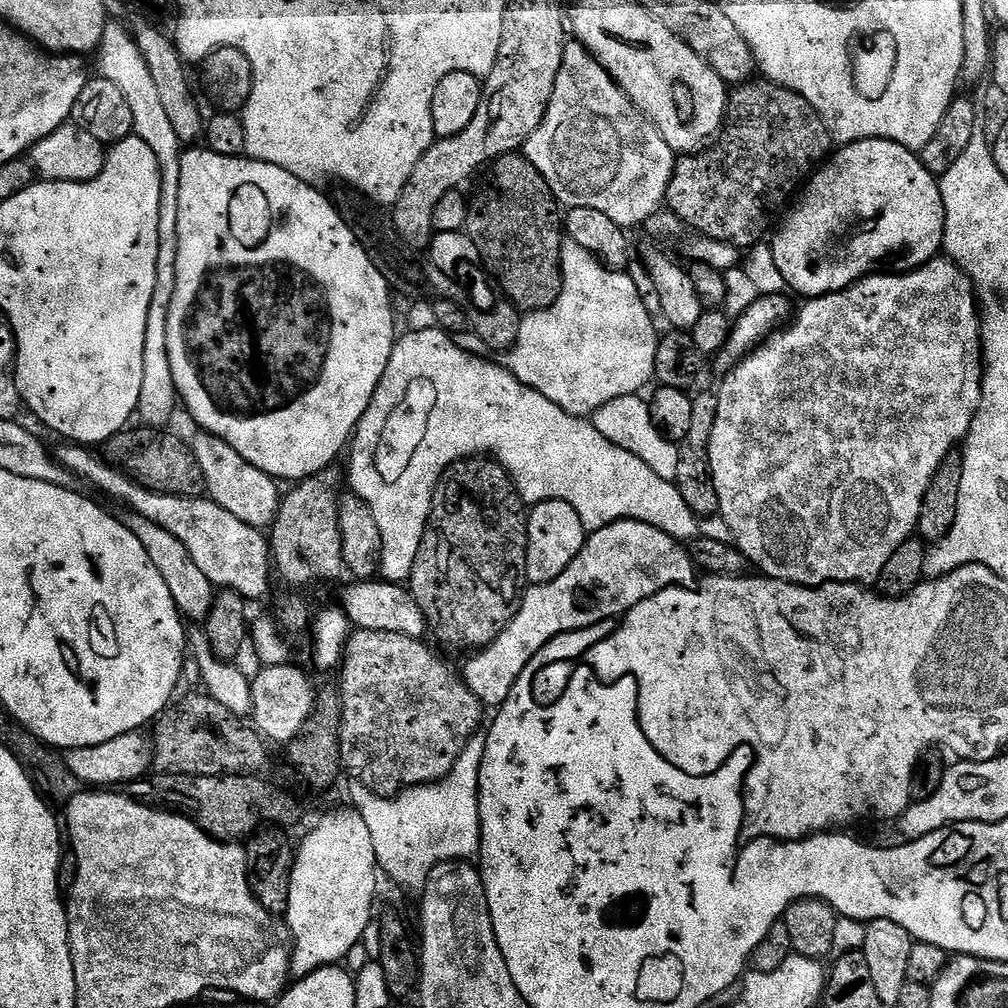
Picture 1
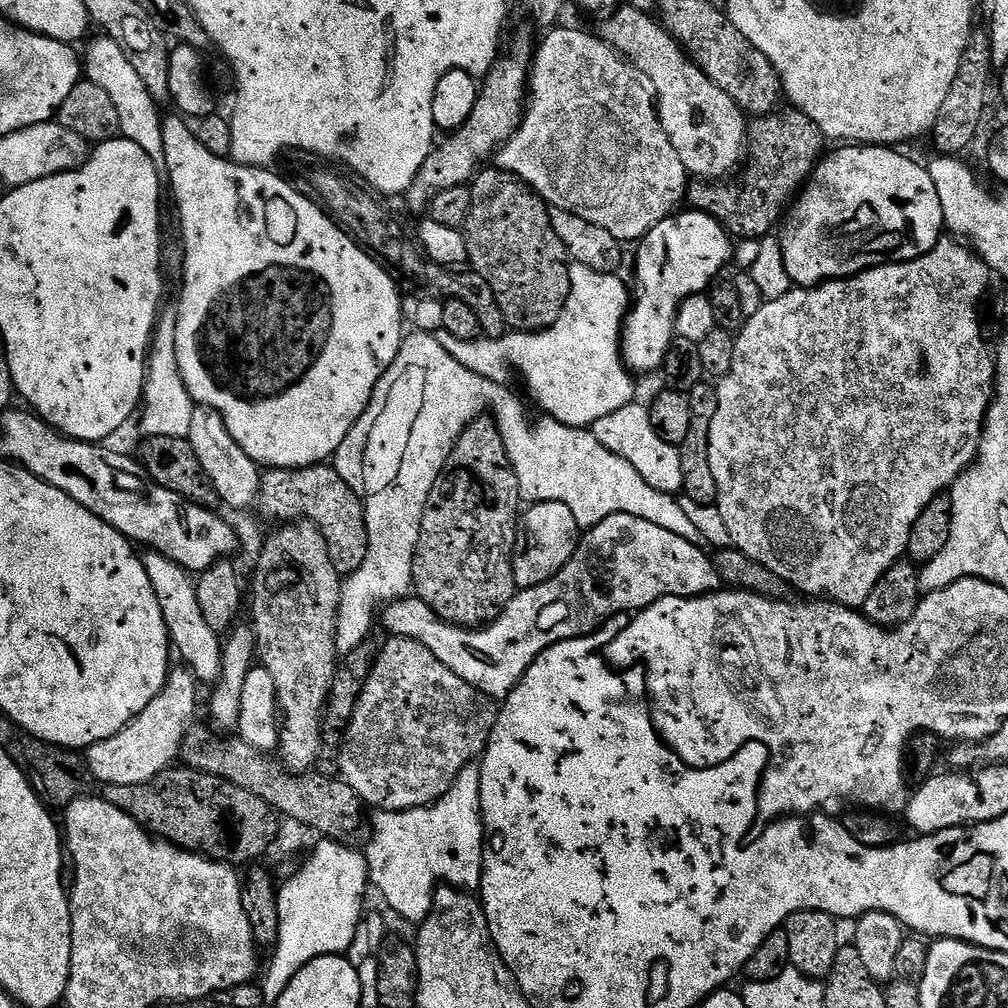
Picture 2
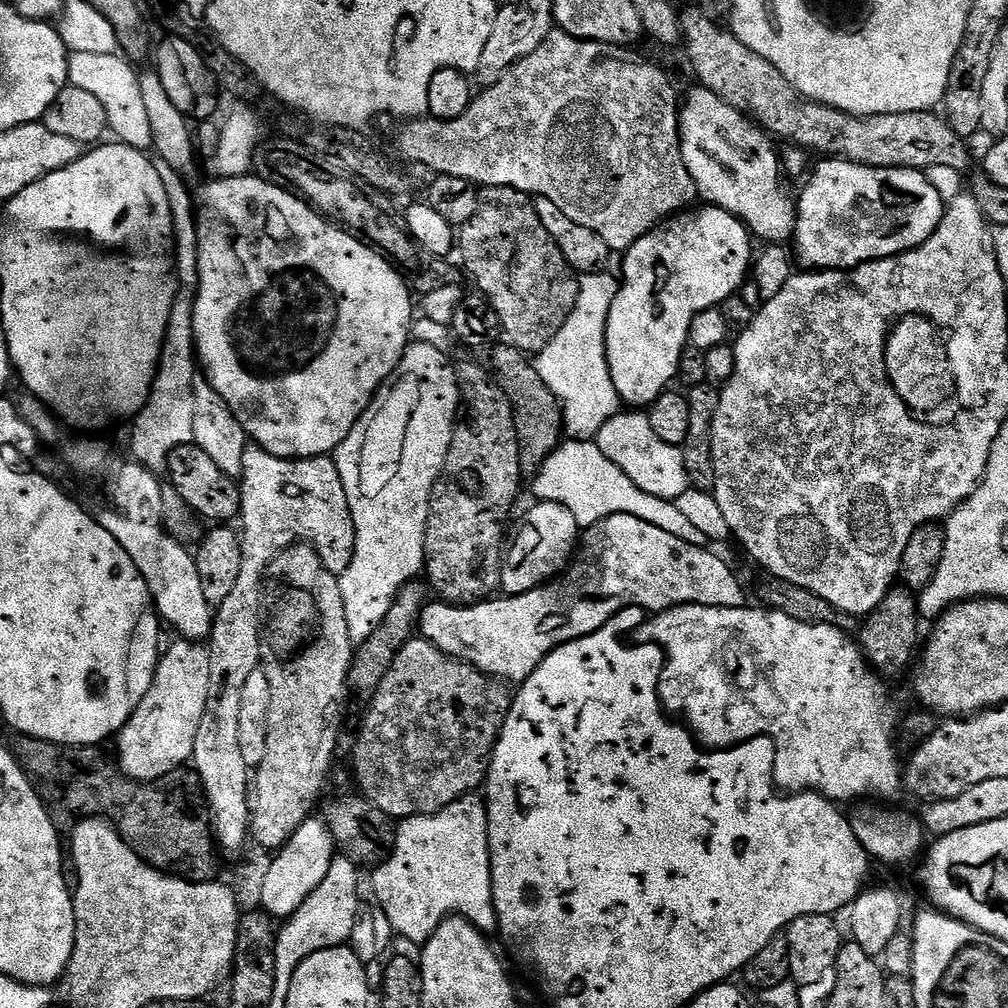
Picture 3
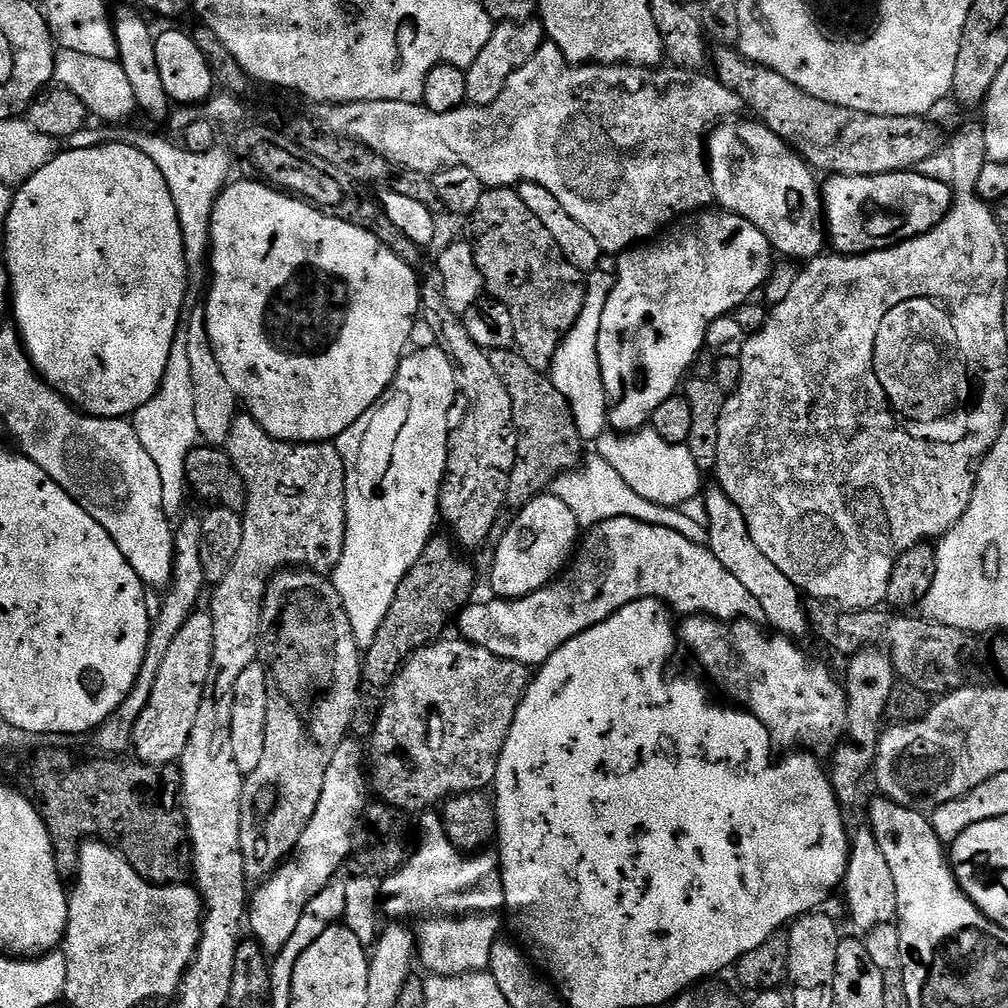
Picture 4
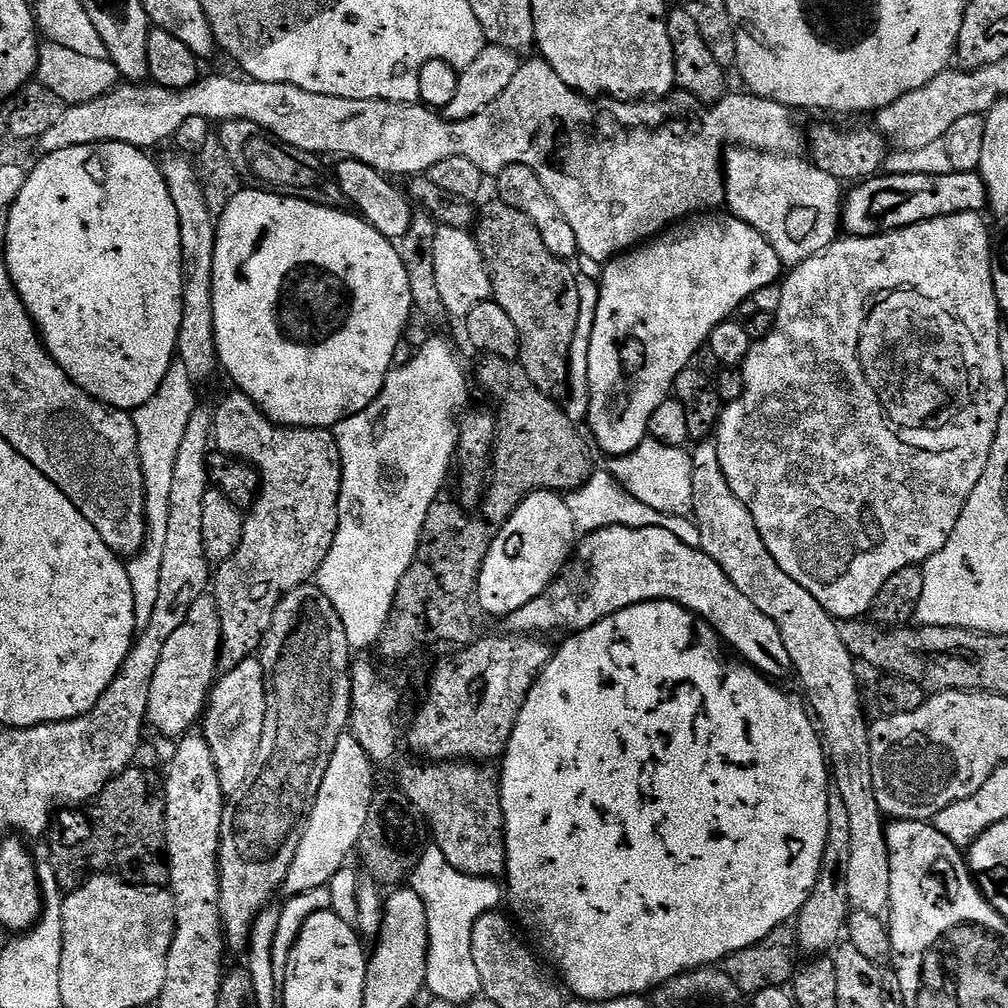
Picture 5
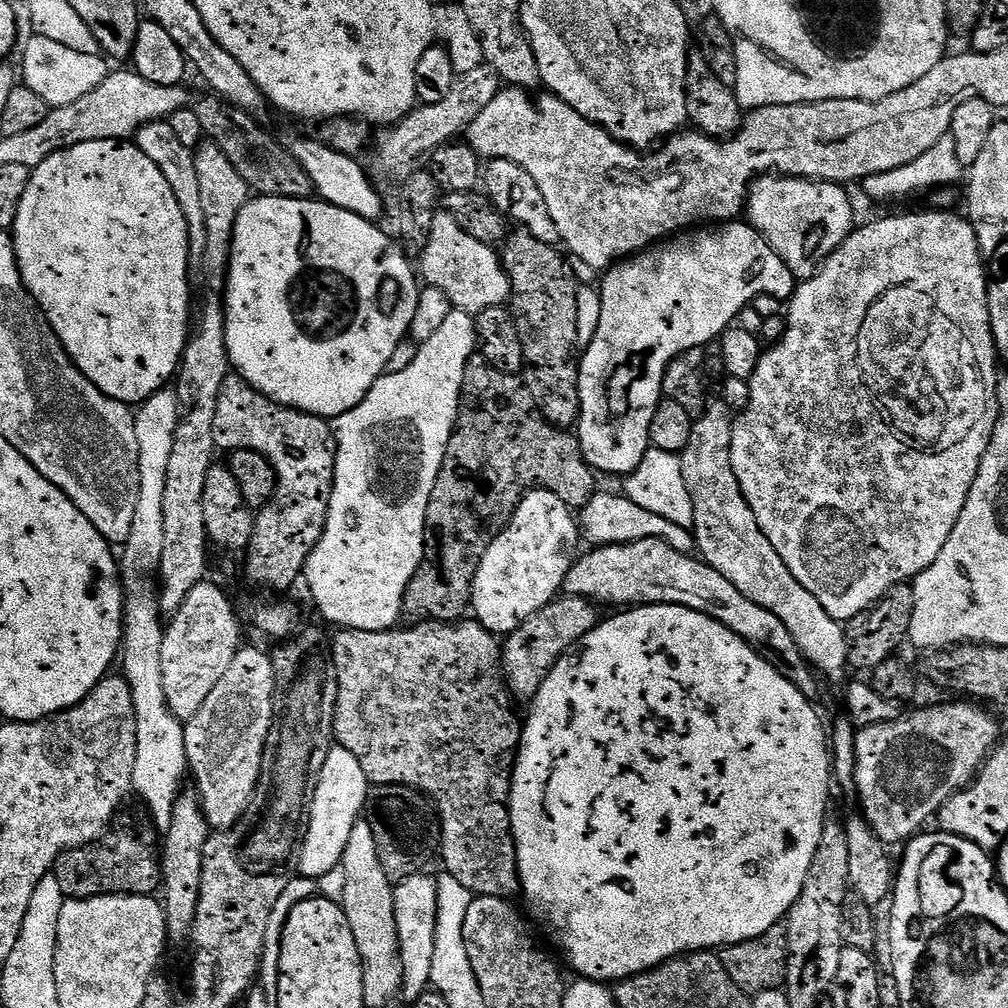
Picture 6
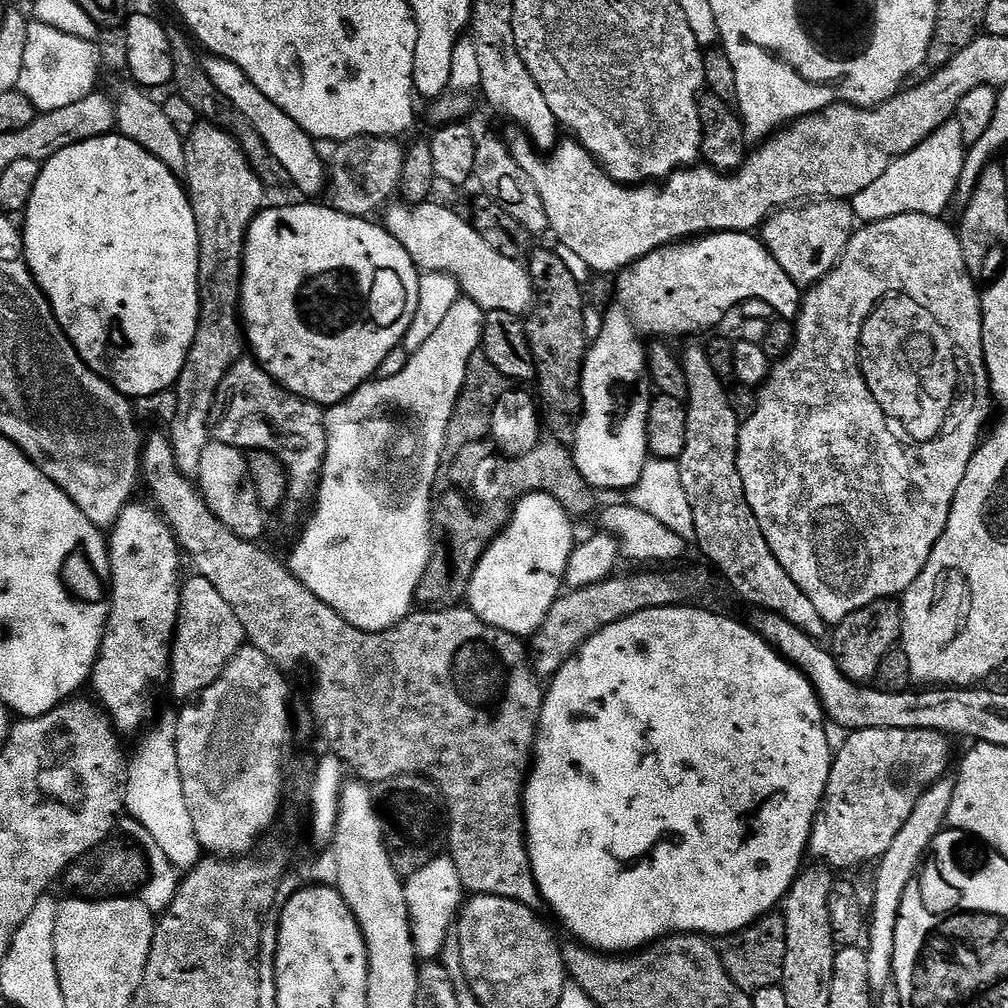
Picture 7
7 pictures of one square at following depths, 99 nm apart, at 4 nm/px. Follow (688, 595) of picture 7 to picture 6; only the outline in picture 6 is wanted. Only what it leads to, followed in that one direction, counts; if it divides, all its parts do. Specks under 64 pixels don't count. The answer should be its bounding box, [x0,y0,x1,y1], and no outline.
[502,594,598,702]

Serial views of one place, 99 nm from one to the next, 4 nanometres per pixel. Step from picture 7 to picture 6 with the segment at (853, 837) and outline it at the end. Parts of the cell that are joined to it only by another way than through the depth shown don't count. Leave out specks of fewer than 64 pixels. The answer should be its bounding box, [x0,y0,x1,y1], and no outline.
[854,702,1002,846]

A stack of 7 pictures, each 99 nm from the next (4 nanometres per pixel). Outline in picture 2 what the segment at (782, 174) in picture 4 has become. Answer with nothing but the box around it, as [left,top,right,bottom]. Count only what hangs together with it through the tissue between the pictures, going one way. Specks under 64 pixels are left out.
[602,6,746,182]

